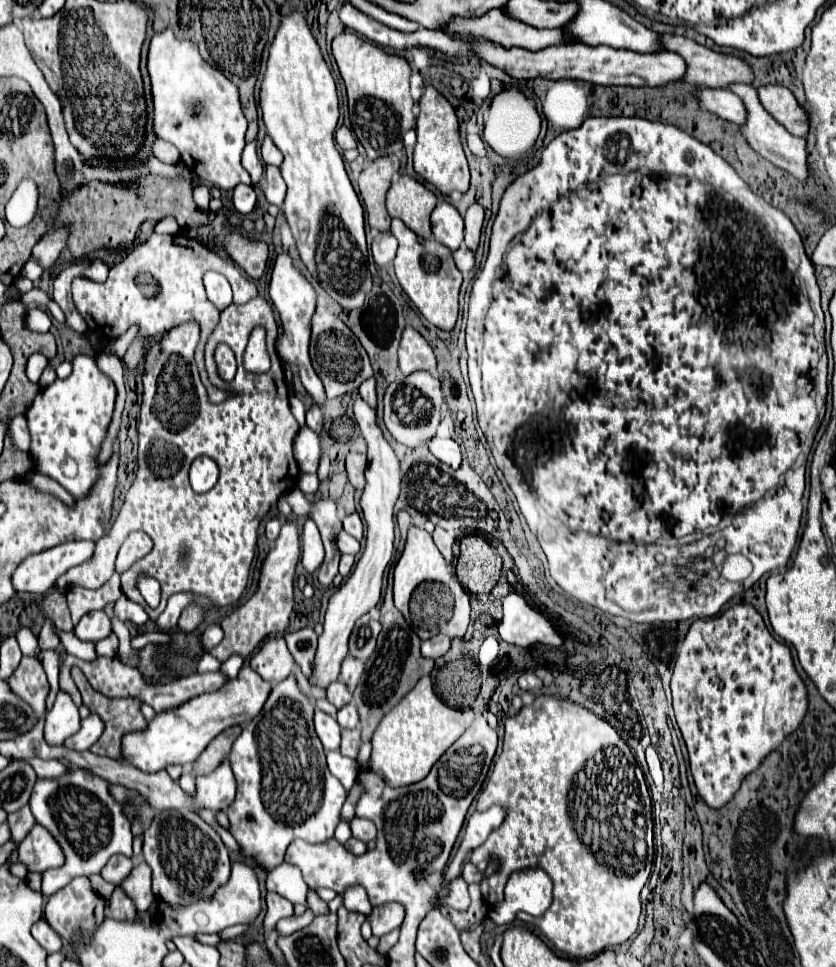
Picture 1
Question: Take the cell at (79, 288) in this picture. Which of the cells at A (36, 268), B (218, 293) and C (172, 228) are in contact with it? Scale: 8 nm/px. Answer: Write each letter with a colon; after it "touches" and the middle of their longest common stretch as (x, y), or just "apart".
A: apart
B: touches (206, 292)
C: touches (167, 233)

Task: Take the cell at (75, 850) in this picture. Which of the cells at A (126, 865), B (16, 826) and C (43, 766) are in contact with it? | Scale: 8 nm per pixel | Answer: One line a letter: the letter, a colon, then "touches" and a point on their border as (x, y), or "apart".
A: touches (112, 856)
B: touches (32, 813)
C: touches (55, 778)

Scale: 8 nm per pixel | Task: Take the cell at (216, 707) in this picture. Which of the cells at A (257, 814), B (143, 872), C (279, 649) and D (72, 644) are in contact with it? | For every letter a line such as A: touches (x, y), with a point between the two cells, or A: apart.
A: touches (261, 707)
B: apart
C: touches (259, 674)
D: apart

